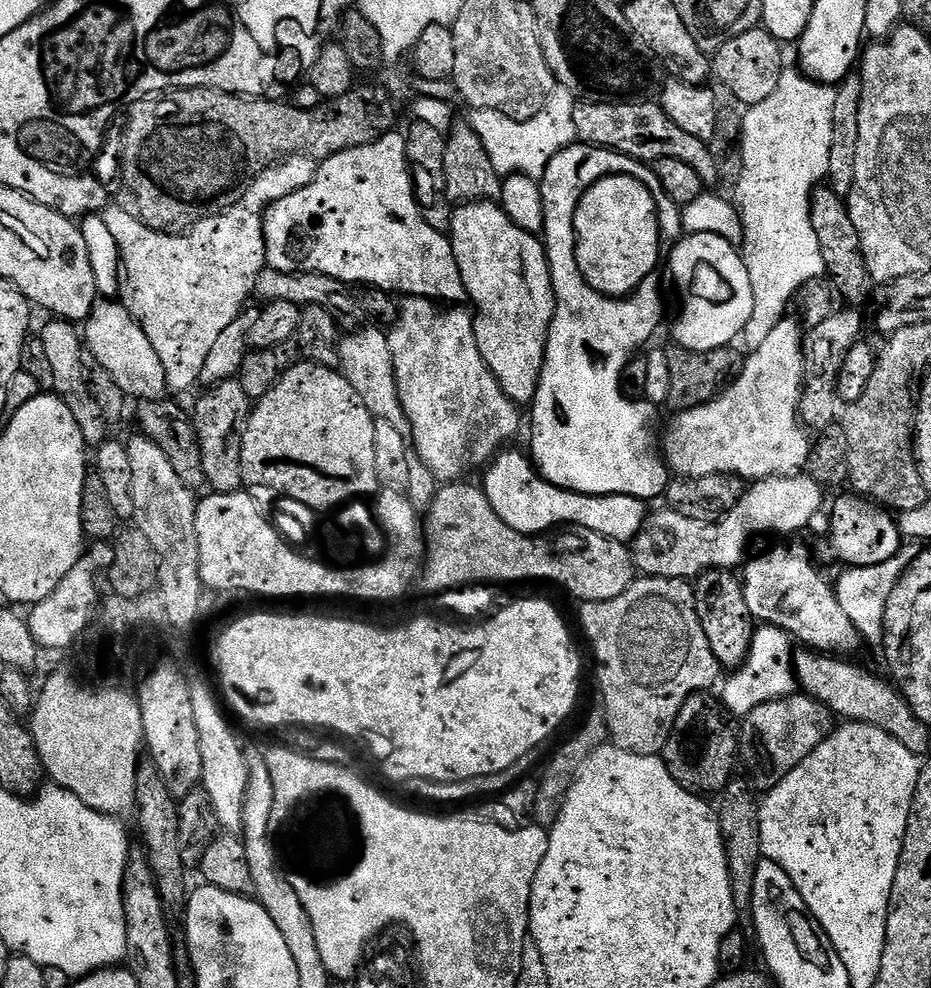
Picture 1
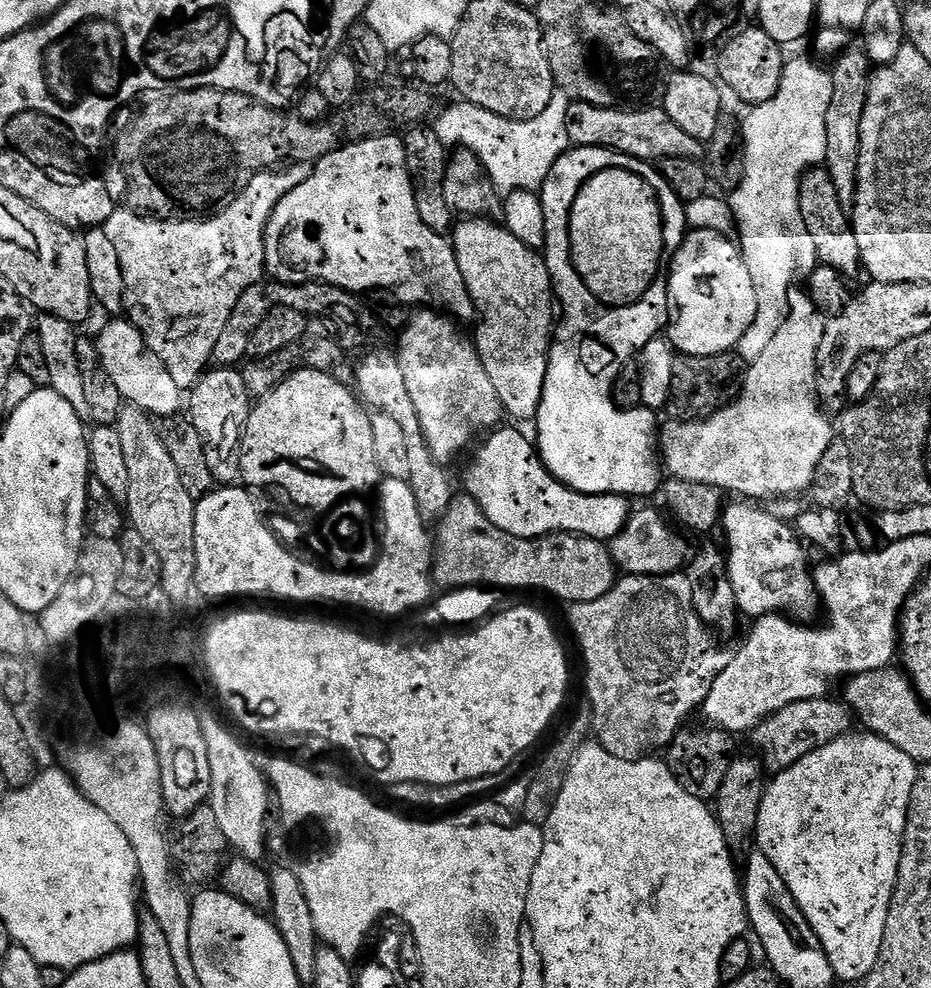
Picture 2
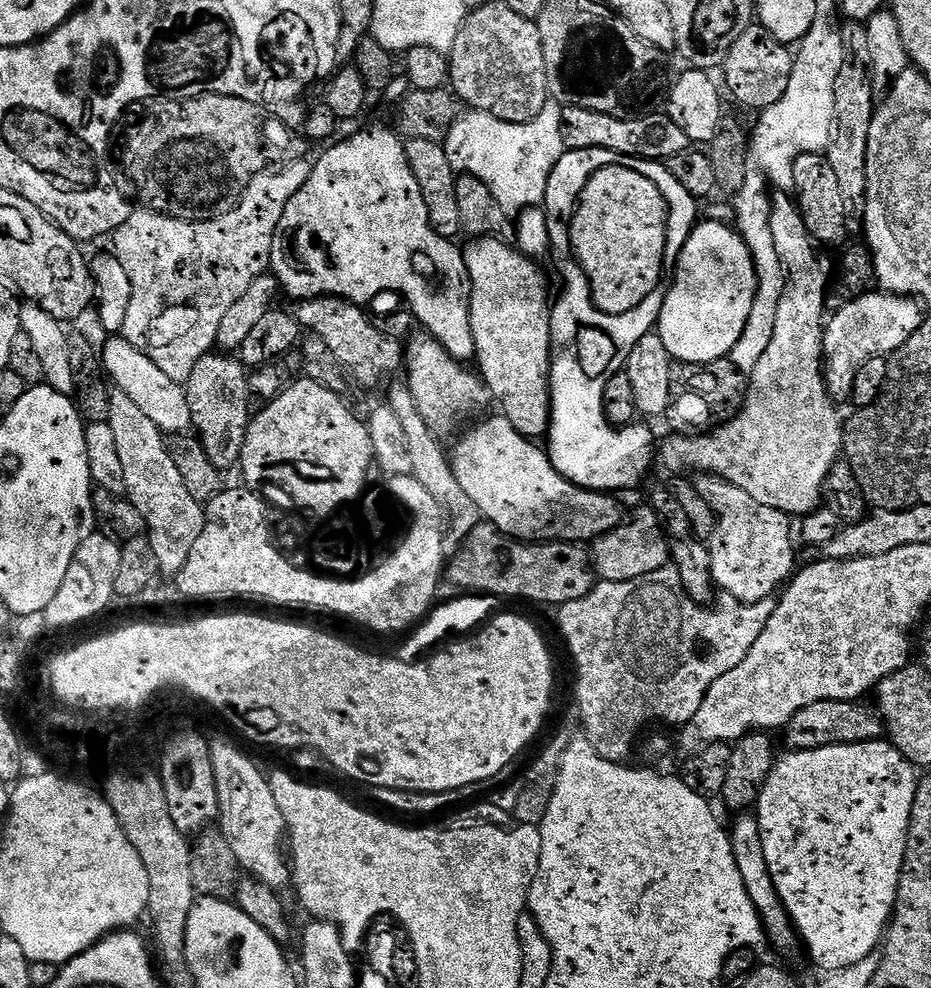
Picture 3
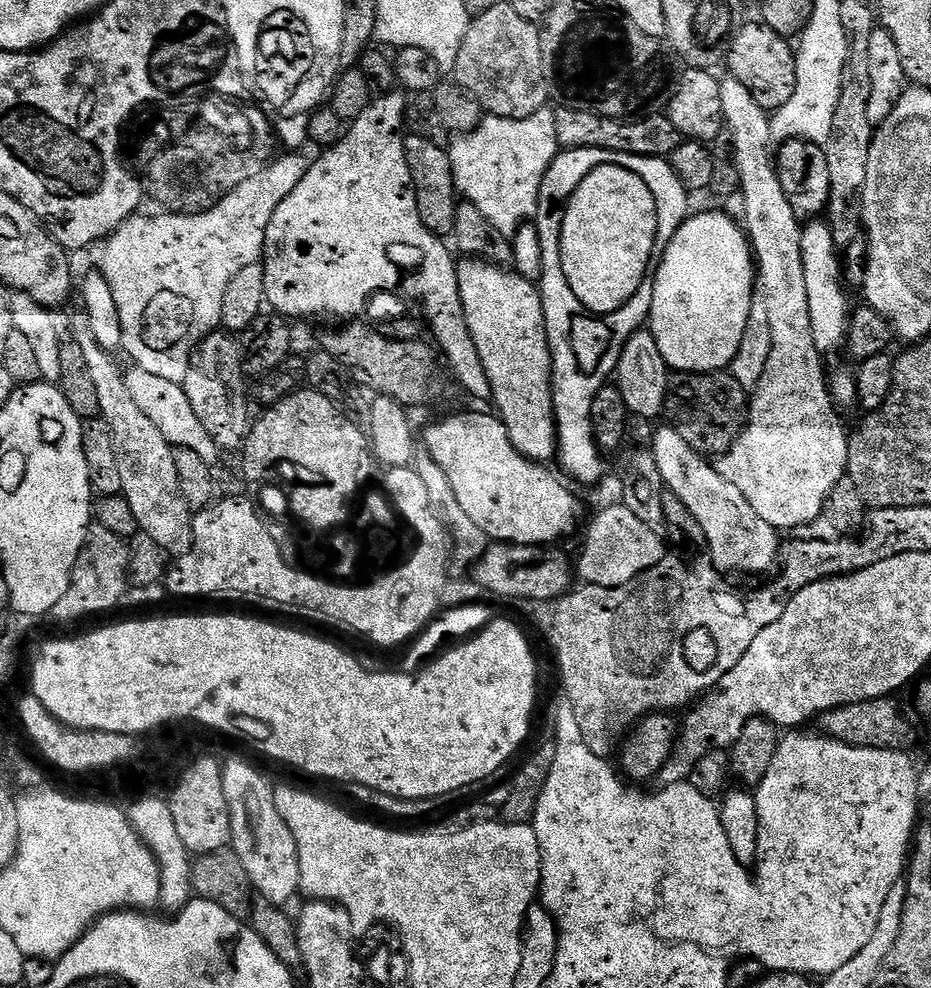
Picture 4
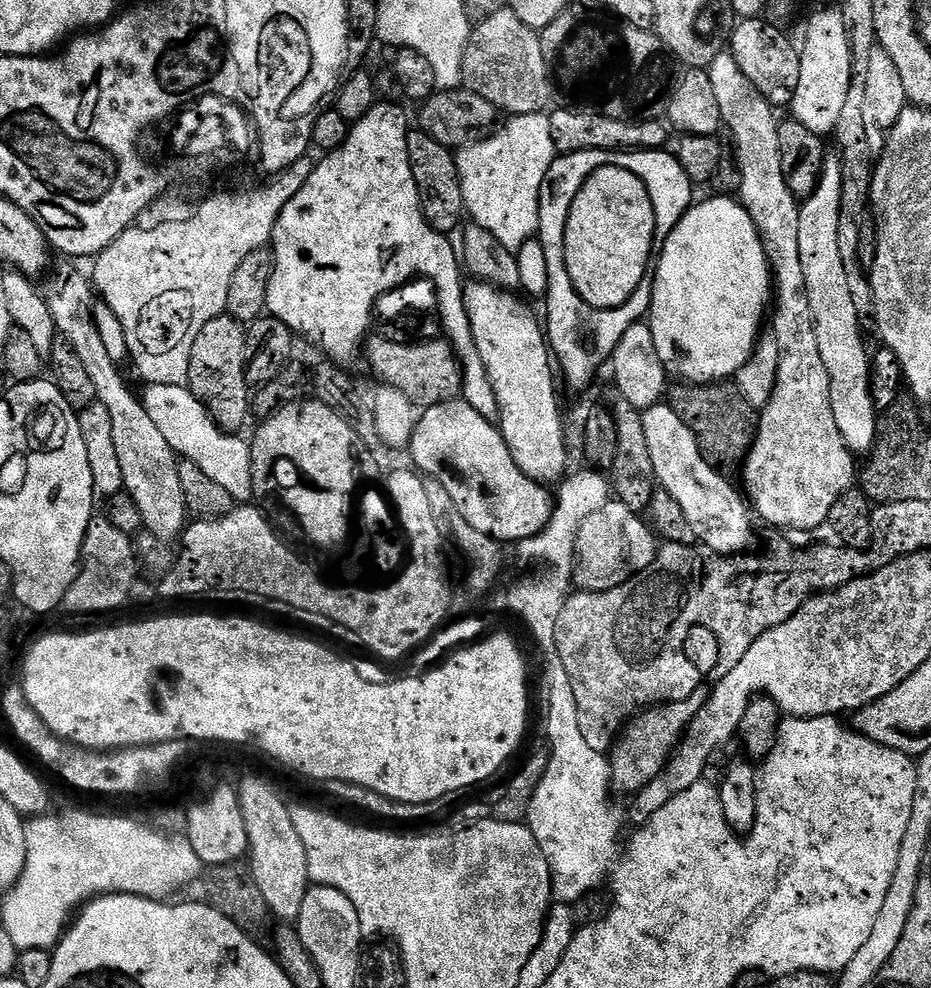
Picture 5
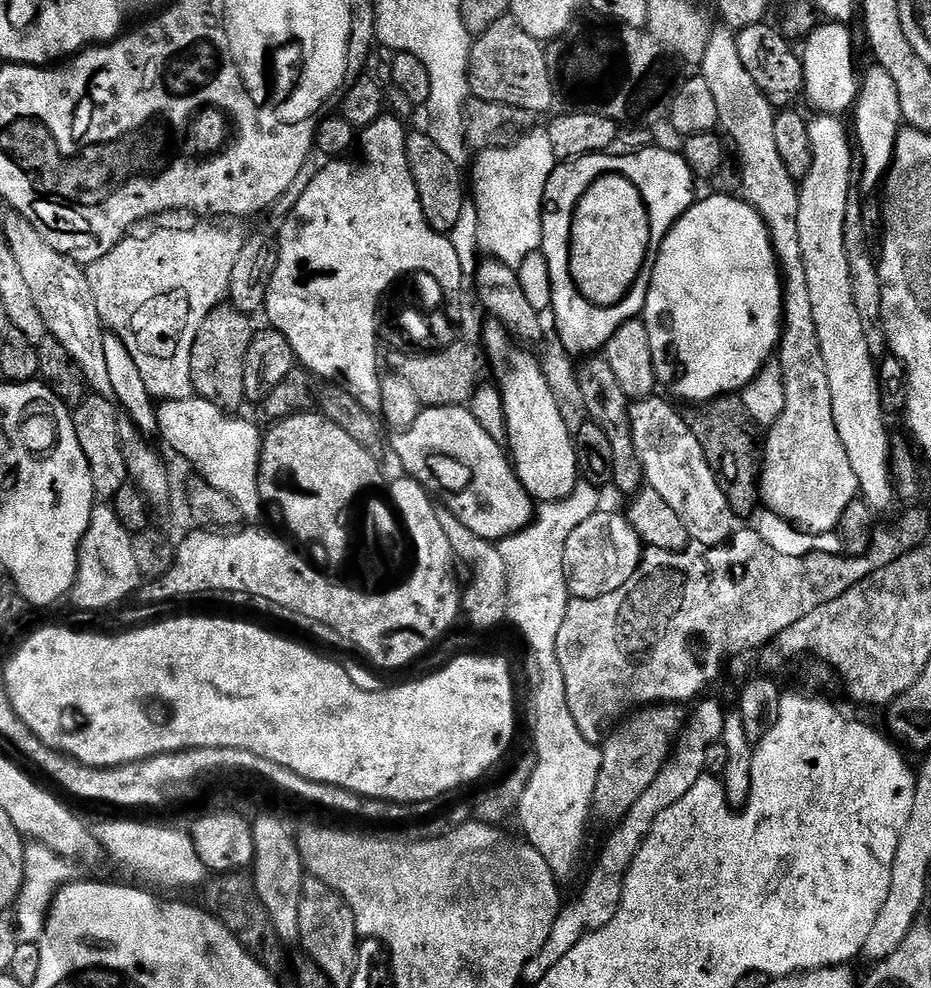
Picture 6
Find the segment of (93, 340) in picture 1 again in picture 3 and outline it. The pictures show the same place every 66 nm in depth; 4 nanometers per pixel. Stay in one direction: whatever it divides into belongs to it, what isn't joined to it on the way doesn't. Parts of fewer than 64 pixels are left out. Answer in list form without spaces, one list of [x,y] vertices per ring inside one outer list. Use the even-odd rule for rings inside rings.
[[[108,338],[102,348],[102,367],[107,379],[122,393],[127,394],[139,406],[146,418],[154,422],[165,434],[184,434],[192,428],[192,415],[188,405],[187,391],[174,382],[167,374],[162,374],[158,366],[142,350],[138,350],[129,340]]]

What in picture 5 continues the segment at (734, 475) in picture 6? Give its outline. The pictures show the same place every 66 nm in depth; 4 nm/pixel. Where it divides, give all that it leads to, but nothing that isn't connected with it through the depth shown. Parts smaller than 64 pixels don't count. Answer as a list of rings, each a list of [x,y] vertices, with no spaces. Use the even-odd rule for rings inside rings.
[[[676,382],[671,385],[666,396],[682,422],[693,431],[697,444],[705,458],[715,466],[732,468],[741,463],[756,440],[758,423],[757,409],[753,408],[732,382],[713,382],[711,384],[690,384]]]

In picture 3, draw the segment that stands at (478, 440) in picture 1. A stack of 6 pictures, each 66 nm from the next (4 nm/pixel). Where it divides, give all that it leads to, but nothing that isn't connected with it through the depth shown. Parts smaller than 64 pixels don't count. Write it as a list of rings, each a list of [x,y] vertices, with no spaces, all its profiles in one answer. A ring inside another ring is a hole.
[[[416,334],[407,341],[406,344],[406,383],[408,389],[414,394],[414,402],[418,402],[418,410],[422,418],[428,424],[428,429],[436,433],[437,437],[445,438],[455,430],[459,424],[467,425],[472,415],[483,406],[489,403],[490,396],[484,387],[484,381],[480,379],[475,371],[472,372],[467,363],[461,362],[457,357],[452,356],[436,341],[431,334]]]

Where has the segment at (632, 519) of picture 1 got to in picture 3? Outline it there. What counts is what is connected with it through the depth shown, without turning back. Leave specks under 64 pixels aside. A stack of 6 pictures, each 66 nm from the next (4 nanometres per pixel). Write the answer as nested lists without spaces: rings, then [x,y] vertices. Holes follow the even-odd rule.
[[[495,414],[489,420],[481,422],[477,428],[469,427],[464,437],[453,446],[452,452],[450,448],[450,459],[452,461],[452,469],[454,470],[454,478],[458,478],[458,486],[462,486],[462,490],[466,490],[466,498],[470,498],[472,508],[480,511],[487,523],[493,524],[500,532],[504,532],[508,536],[512,536],[515,540],[523,540],[525,542],[592,542],[597,538],[605,536],[610,529],[621,523],[620,508],[615,504],[611,495],[602,492],[593,492],[587,488],[579,488],[577,484],[570,483],[562,474],[558,474],[558,470],[549,460],[547,451],[543,447],[540,448],[539,443],[533,442],[529,437],[518,434],[518,430],[514,430],[514,426],[510,426],[510,422],[503,414]]]

